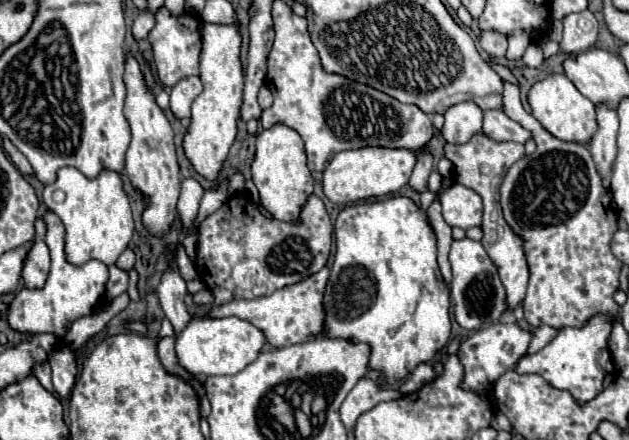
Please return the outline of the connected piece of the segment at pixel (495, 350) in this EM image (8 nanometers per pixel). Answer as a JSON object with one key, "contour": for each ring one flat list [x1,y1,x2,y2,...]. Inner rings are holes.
{"contour":[[495,323,491,327,475,331,459,345,457,351,457,357,463,365,463,381,459,387,479,395,483,394,487,385,495,383,495,379,499,379,509,369,515,369,519,359,527,355,531,339,533,339,533,331,521,329,517,323]]}

